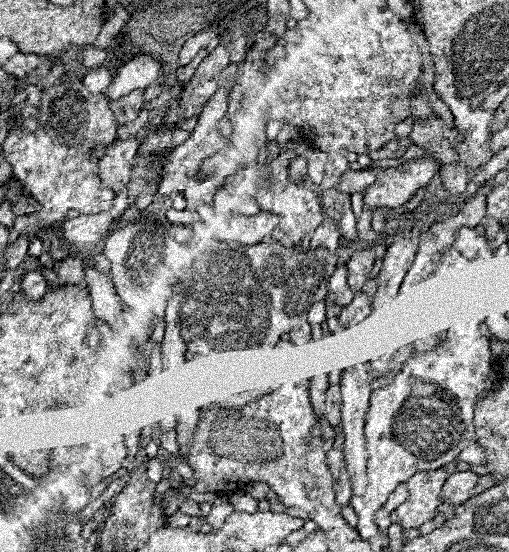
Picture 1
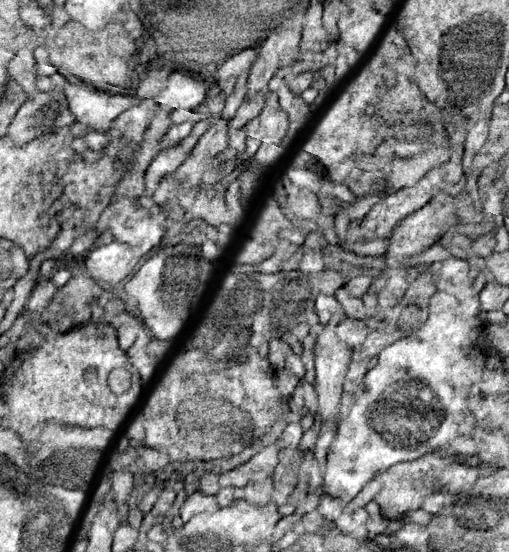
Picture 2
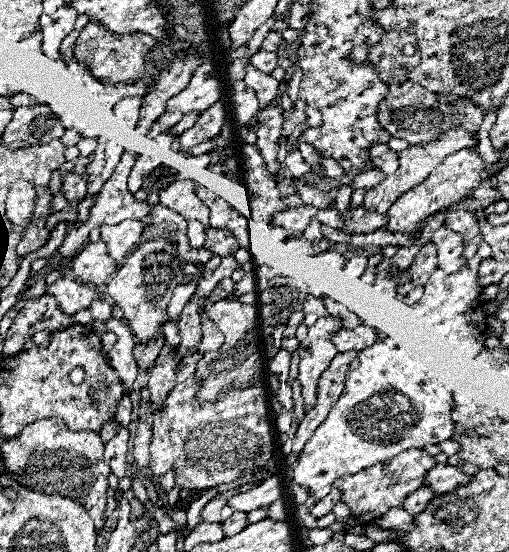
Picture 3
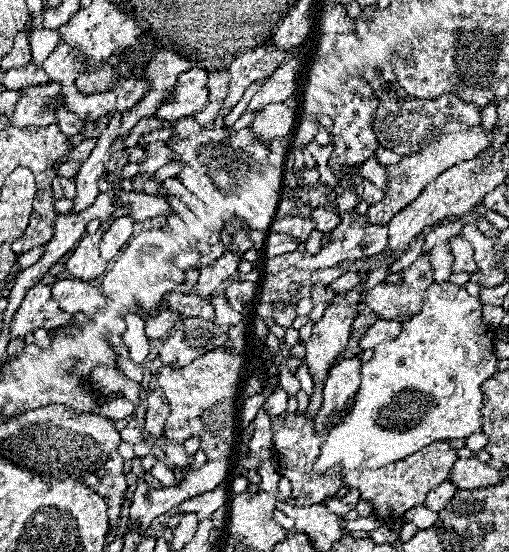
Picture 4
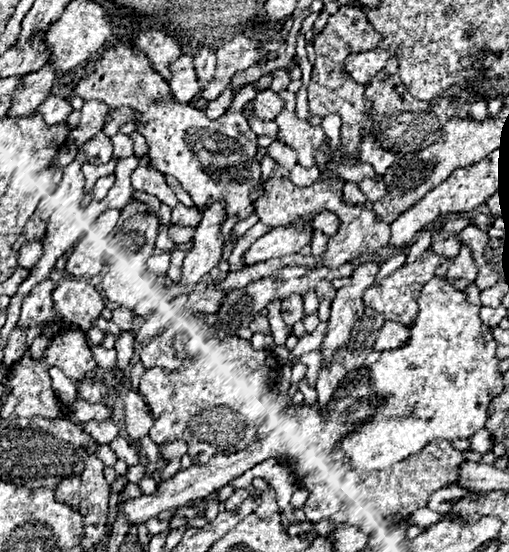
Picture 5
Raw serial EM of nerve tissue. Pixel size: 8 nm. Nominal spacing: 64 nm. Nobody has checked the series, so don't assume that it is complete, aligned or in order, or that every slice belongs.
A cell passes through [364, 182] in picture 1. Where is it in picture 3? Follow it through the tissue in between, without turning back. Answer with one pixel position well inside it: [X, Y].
[371, 178]

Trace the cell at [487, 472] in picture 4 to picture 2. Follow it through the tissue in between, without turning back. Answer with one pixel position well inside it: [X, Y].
[459, 479]

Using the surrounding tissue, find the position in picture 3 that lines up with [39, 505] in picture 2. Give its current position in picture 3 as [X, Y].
[31, 512]

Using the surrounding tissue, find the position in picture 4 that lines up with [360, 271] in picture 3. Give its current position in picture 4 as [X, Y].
[356, 287]

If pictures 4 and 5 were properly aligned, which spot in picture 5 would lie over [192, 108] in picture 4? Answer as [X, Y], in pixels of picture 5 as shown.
[179, 96]

